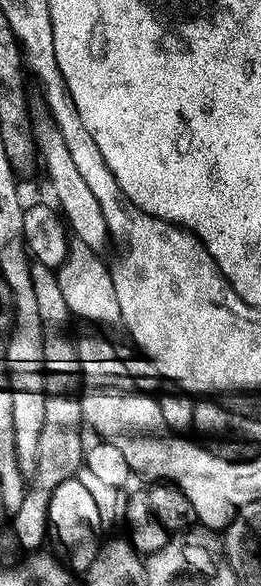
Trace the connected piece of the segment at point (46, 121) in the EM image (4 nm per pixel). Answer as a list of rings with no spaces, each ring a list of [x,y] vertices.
[[[41,113],[37,119],[37,127],[35,119],[35,139],[39,144],[43,169],[49,173],[49,181],[53,185],[53,195],[58,203],[56,206],[72,238],[76,242],[89,246],[96,253],[104,252],[105,243],[107,247],[110,238],[107,221],[103,221],[103,209],[99,209],[99,200],[95,197],[95,193],[91,193],[91,188],[83,181],[77,166],[71,162],[71,153],[67,153],[67,141],[63,141],[63,133],[59,133],[59,129],[53,124],[48,114]]]

